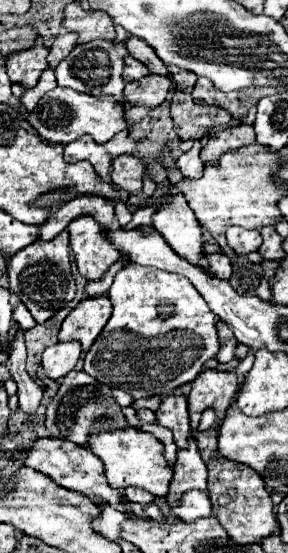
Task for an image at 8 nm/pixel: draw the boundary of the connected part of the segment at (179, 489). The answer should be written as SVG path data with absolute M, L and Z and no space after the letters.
M190 438L188 448L178 450L178 462L174 468L174 478L172 478L166 500L170 504L176 504L178 498L188 490L194 490L194 488L206 490L206 478L208 478L206 464L200 458L196 438Z

